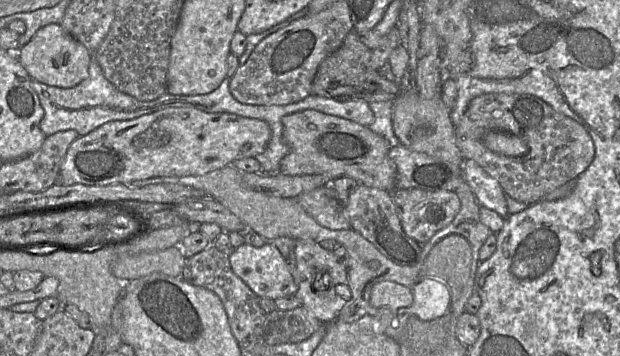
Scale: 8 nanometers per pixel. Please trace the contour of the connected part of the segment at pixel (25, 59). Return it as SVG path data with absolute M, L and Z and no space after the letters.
M51 23L40 28L19 53L19 61L28 72L31 80L71 88L88 77L91 52L62 28L60 24Z

